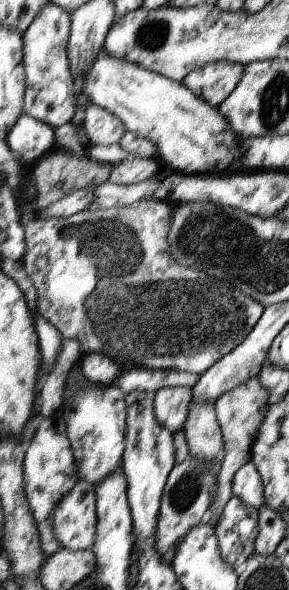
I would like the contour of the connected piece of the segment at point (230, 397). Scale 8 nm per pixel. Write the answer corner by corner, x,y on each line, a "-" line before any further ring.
254,377
230,392
223,393
218,400
215,400
215,404
218,406
217,420
221,426
221,435
223,436
223,456
217,472
214,500
211,502
208,515
204,520
212,526
216,526
225,504
233,495
231,491
233,476
241,466
251,460
251,446
261,428
262,421
268,414
267,410
270,406
268,396
269,392
261,385
259,378

